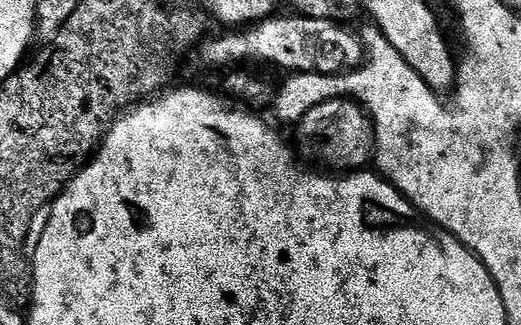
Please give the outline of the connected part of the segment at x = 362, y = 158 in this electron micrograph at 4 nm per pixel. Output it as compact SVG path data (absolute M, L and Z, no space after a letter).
M326 99L321 105L303 112L303 118L297 123L298 127L298 154L304 160L312 159L313 162L320 163L323 166L320 168L350 173L364 168L375 158L375 123L354 99Z

